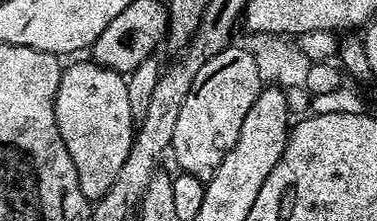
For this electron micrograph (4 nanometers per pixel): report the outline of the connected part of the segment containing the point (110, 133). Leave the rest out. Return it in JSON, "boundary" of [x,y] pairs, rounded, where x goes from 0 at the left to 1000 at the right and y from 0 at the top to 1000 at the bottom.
{"boundary":[[[228,267],[202,281],[199,294],[178,290],[167,308],[159,394],[149,412],[143,516],[154,588],[202,756],[212,864],[223,864],[228,905],[241,919],[263,910],[286,864],[286,846],[308,828],[308,792],[318,792],[318,756],[329,756],[329,719],[340,719],[340,683],[355,647],[361,561],[350,538],[347,471],[340,466],[334,376],[337,353],[326,335],[257,294],[244,267]]]}

